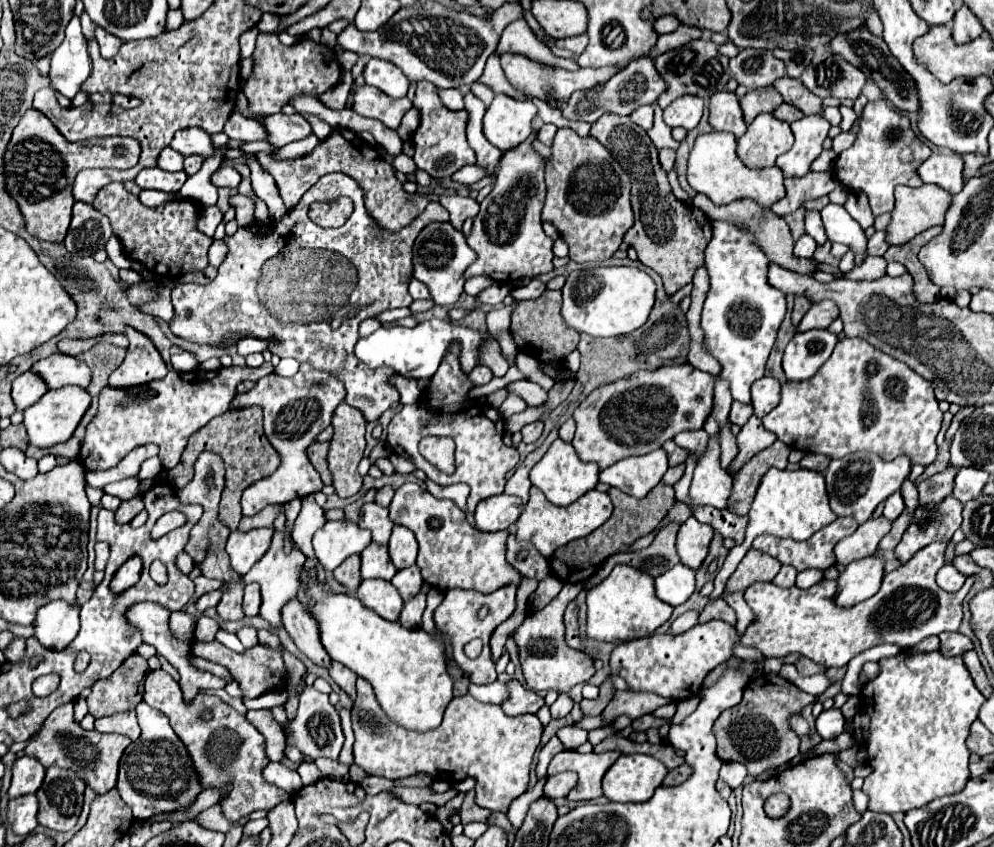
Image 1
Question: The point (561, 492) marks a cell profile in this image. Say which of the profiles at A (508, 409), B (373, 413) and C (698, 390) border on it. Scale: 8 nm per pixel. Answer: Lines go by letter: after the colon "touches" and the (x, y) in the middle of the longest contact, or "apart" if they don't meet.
A: apart
B: apart
C: touches (584, 460)

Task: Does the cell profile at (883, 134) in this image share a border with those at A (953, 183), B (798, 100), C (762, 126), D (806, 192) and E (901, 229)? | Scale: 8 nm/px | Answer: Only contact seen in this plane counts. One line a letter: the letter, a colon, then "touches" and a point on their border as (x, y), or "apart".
A: touches (919, 165)
B: apart
C: apart
D: touches (836, 176)
E: touches (907, 186)

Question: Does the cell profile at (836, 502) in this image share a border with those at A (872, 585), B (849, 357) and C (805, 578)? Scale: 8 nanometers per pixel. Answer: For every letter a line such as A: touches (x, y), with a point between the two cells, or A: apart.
A: apart
B: touches (875, 454)
C: apart

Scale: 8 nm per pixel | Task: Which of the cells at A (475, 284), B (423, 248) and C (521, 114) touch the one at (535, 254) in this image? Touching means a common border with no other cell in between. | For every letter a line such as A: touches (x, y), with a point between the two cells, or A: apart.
A: touches (481, 275)
B: touches (473, 261)
C: touches (517, 145)

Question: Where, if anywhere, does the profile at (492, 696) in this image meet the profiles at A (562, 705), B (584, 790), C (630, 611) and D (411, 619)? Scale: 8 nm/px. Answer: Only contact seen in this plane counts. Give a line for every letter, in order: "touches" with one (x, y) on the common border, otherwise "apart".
A: apart
B: apart
C: apart
D: apart

